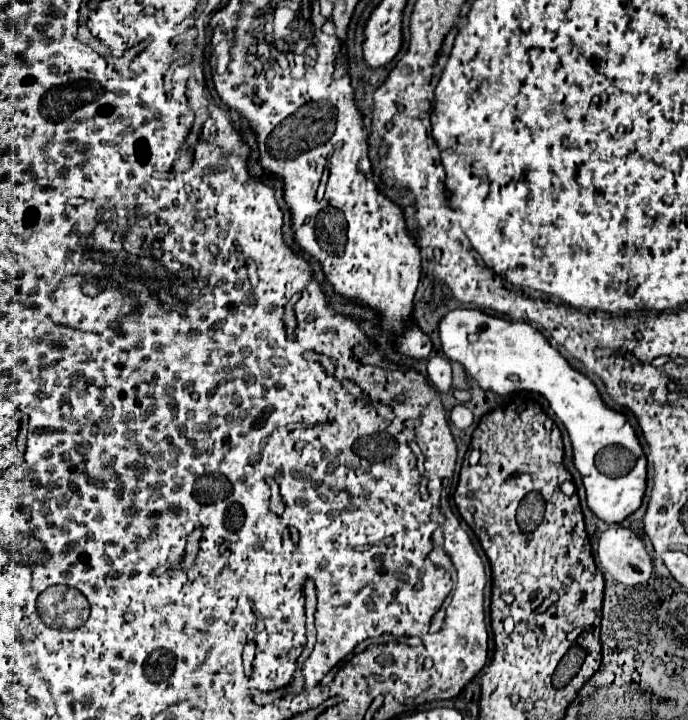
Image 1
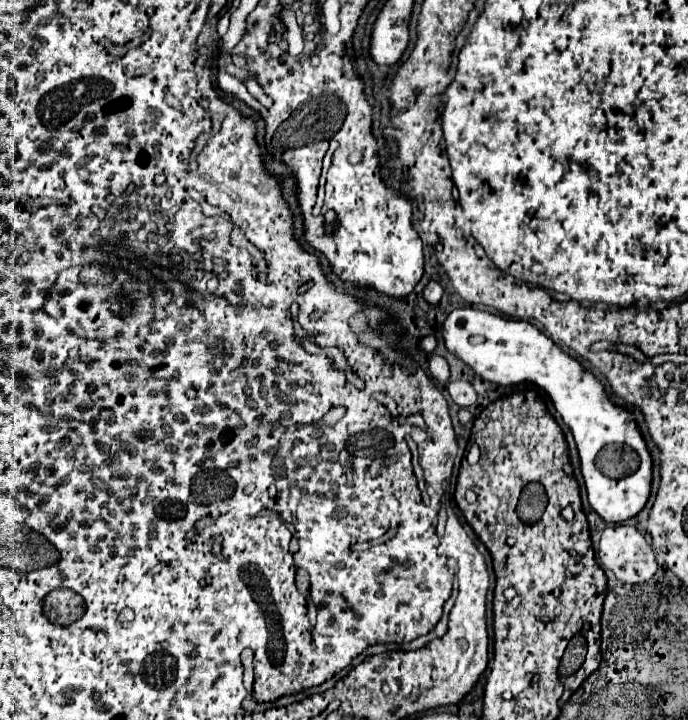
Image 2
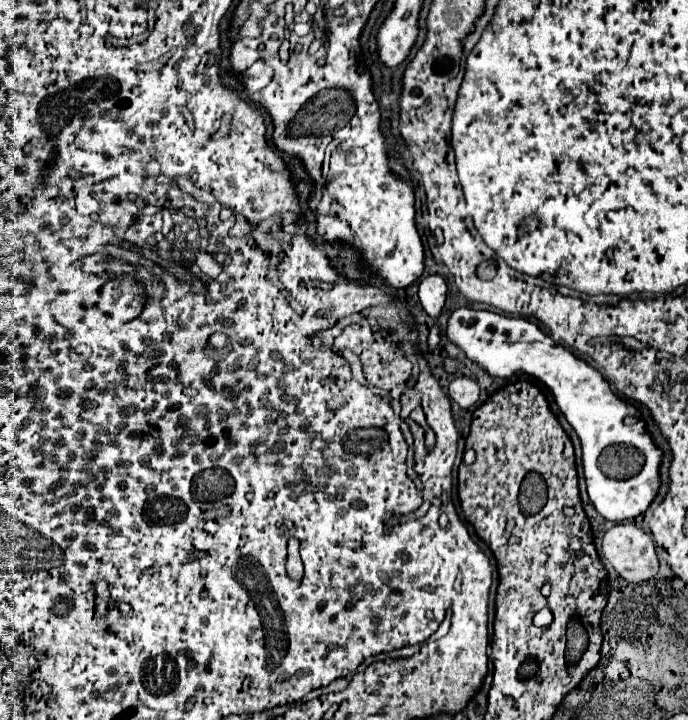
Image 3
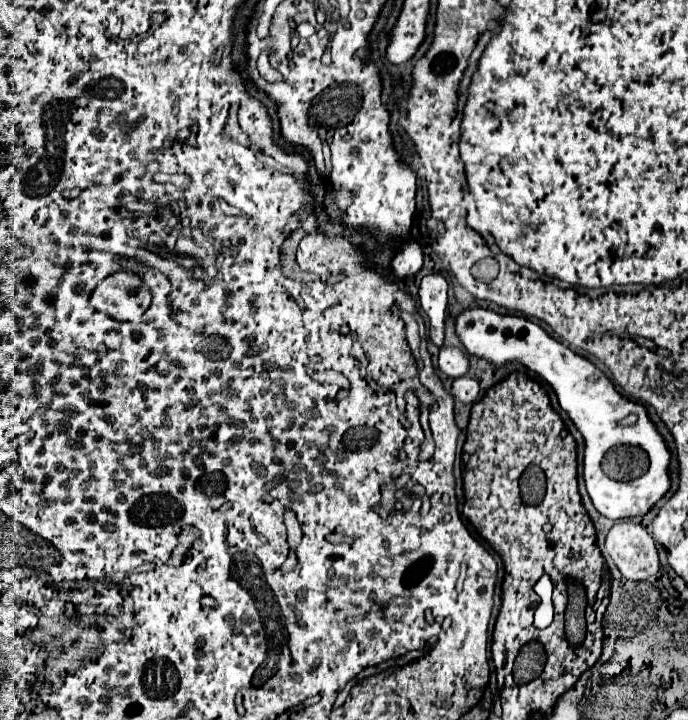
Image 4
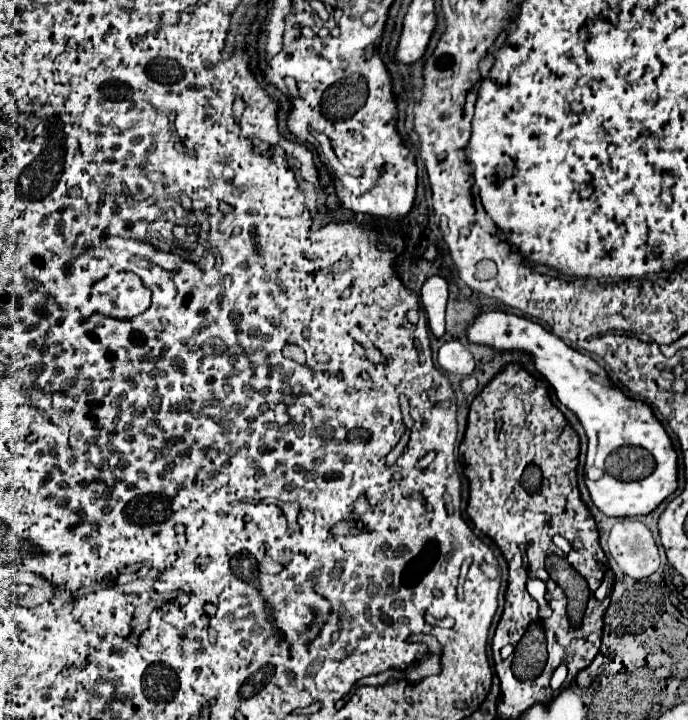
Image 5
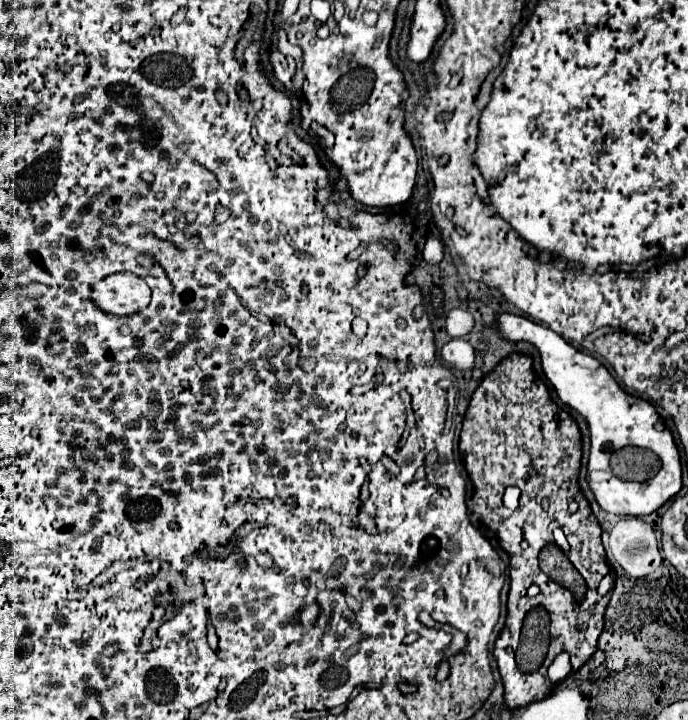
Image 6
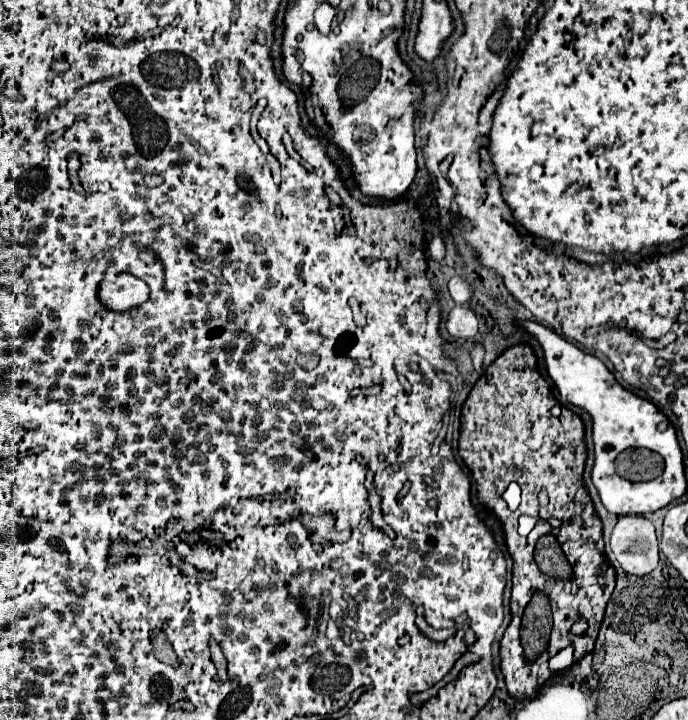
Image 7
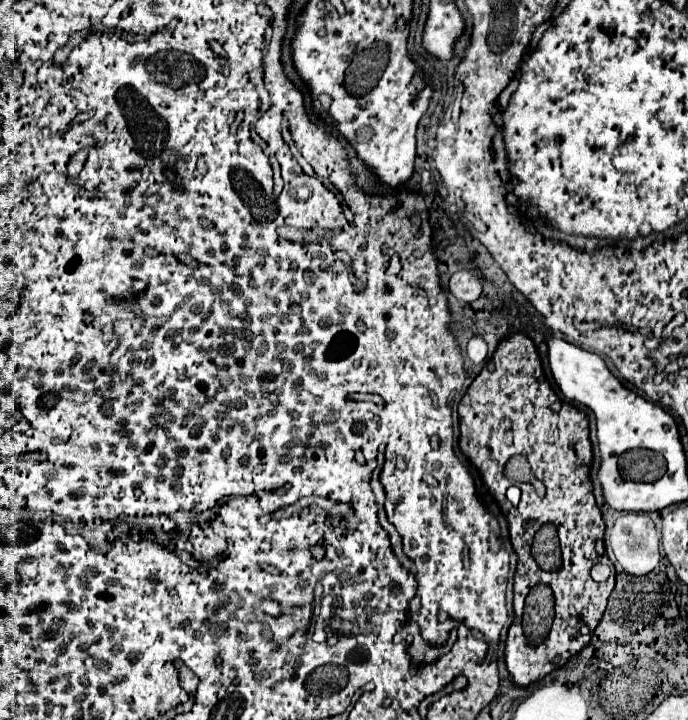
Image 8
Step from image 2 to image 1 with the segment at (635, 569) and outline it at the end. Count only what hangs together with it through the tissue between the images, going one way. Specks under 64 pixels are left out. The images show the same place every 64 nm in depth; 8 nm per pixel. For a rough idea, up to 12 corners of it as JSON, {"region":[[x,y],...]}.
{"region":[[630,528],[598,542],[602,568],[620,584],[652,576],[652,558]]}

